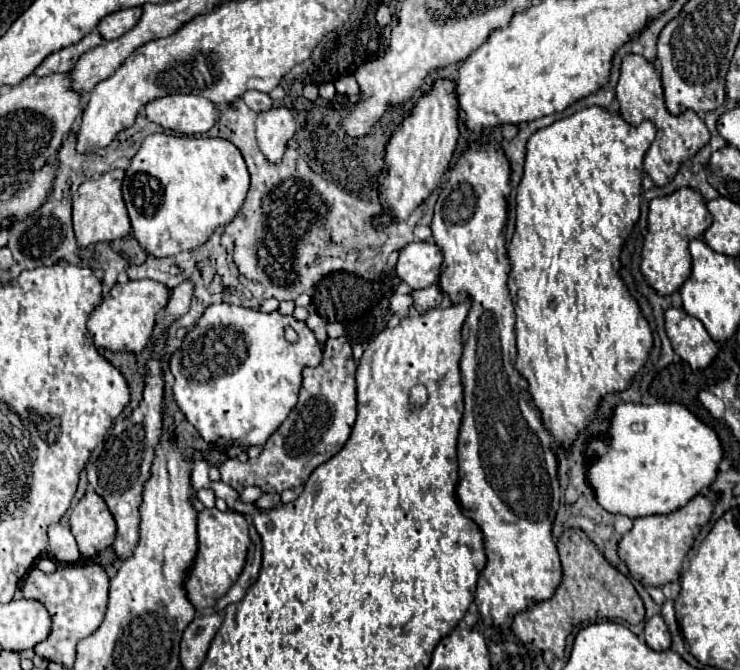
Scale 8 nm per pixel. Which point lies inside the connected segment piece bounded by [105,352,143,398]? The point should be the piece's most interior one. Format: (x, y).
(125, 362)

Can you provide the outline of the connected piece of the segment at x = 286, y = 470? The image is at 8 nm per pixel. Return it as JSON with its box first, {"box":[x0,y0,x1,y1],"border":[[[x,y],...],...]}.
{"box":[219,336,357,492],"border":[[[341,336],[327,340],[323,344],[323,360],[315,368],[303,370],[303,386],[299,392],[299,402],[287,416],[287,420],[271,434],[261,456],[257,460],[247,460],[245,464],[237,458],[225,460],[219,466],[221,482],[229,484],[237,492],[253,484],[257,476],[257,486],[263,492],[283,492],[287,488],[295,490],[305,484],[311,472],[335,456],[347,442],[357,416],[355,400],[355,360],[349,342]]]}

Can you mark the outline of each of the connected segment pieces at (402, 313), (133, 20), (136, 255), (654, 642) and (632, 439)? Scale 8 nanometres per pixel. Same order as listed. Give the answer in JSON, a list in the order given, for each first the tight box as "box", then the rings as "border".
[{"box":[389,291,413,318],"border":[[[396,291],[390,298],[389,310],[391,310],[393,314],[397,314],[399,318],[407,318],[411,306],[413,306],[413,300],[411,300],[409,294],[402,294]]]},{"box":[97,8,141,40],"border":[[[127,8],[127,10],[117,10],[109,16],[105,16],[99,26],[97,32],[101,34],[103,40],[115,40],[119,36],[123,36],[125,32],[129,32],[141,18],[141,8]]]},{"box":[111,236,147,266],"border":[[[133,236],[115,240],[115,242],[111,244],[111,248],[113,248],[117,254],[125,256],[125,260],[127,260],[131,266],[139,266],[139,264],[143,264],[145,258],[147,258],[147,252],[139,246],[139,242],[137,242]]]},{"box":[645,614,671,652],"border":[[[659,614],[653,616],[651,620],[647,620],[647,624],[645,624],[645,642],[651,650],[657,650],[657,652],[669,650],[671,636],[669,636],[669,630],[667,630],[667,626],[665,626],[665,622]]]},{"box":[585,402,723,518],"border":[[[621,402],[615,406],[607,434],[597,434],[585,446],[585,480],[595,492],[597,502],[611,514],[633,518],[649,514],[669,514],[685,506],[693,496],[707,488],[717,474],[717,464],[723,456],[717,434],[697,420],[687,408],[673,402],[657,402],[651,406]]]}]

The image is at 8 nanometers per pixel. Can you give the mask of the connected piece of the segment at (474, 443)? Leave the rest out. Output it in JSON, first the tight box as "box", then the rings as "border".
{"box":[431,138,561,630],"border":[[[481,138],[475,142],[455,164],[445,188],[435,204],[435,216],[431,222],[433,240],[443,254],[443,270],[439,286],[453,304],[471,298],[469,316],[463,324],[463,356],[459,362],[465,412],[459,432],[457,456],[459,456],[459,486],[457,498],[467,510],[481,534],[487,564],[479,574],[475,604],[485,624],[495,624],[507,630],[511,618],[525,608],[553,596],[561,582],[561,562],[551,536],[551,524],[555,520],[561,488],[557,478],[557,456],[553,452],[551,434],[543,426],[539,408],[533,404],[527,380],[515,368],[515,312],[505,292],[505,280],[509,274],[509,260],[505,256],[503,224],[507,220],[507,196],[509,196],[509,160],[503,156],[501,146]]]}

